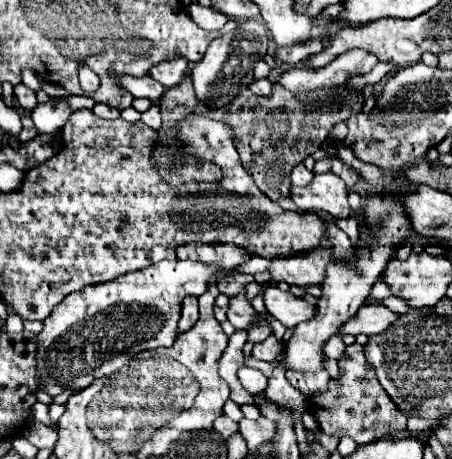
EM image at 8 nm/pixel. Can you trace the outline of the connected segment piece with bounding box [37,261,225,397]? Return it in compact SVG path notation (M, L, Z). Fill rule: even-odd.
M161 261L153 267L147 267L145 271L133 271L109 283L89 285L73 295L67 295L55 307L53 315L49 315L49 319L43 321L45 327L37 335L37 341L39 341L37 373L41 377L43 391L47 391L53 397L63 393L69 387L75 391L81 391L89 387L95 379L115 373L119 367L123 367L129 361L129 355L135 355L143 349L155 349L159 345L169 347L179 335L179 329L175 325L179 323L183 297L205 293L209 277L211 275L219 277L223 273L225 271L221 271L217 265L205 265L205 263L193 263L193 261Z

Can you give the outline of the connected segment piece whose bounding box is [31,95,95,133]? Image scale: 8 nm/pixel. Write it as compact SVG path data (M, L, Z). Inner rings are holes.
M73 95L73 97L61 99L61 101L51 99L51 101L47 101L47 103L39 103L39 105L35 107L35 111L31 113L31 119L35 121L39 133L55 133L57 129L61 129L61 127L67 123L67 119L69 119L69 115L71 115L73 111L77 111L77 109L81 109L81 107L93 109L93 105L95 105L95 101L93 101L91 97L87 97L87 95L79 95L79 97ZM41 119L43 119L45 125L41 125ZM41 127L43 127L45 131L41 131Z

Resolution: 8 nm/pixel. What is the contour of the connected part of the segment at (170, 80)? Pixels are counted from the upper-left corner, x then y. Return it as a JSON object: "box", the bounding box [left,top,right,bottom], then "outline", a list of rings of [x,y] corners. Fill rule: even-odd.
{"box":[149,59,189,87],"outline":[[[171,59],[165,63],[157,63],[149,69],[149,75],[159,81],[163,87],[175,87],[183,81],[185,77],[185,69],[189,67],[189,63],[185,59]]]}

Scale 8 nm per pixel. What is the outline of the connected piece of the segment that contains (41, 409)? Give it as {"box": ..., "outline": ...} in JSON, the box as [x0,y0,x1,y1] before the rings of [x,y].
{"box":[31,402,57,430],"outline":[[[37,402],[33,406],[33,409],[31,410],[33,418],[51,428],[54,430],[57,430],[57,422],[53,421],[49,416],[49,406],[45,405],[42,402]]]}

